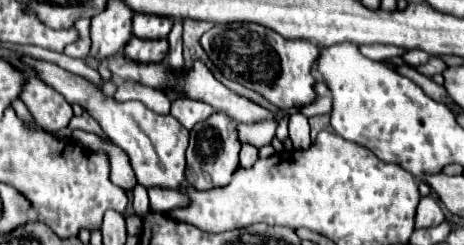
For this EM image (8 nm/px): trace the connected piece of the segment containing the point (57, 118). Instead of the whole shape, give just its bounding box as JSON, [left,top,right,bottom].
[20,76,74,132]

